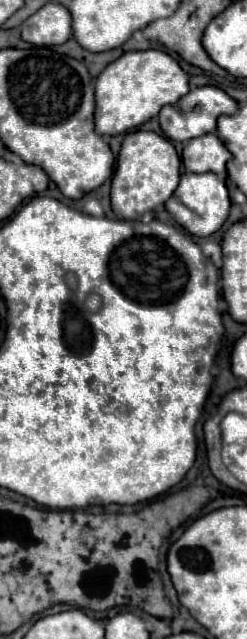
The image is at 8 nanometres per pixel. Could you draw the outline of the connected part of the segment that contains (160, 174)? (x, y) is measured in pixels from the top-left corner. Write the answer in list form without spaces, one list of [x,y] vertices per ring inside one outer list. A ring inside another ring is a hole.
[[[137,130],[125,136],[117,158],[117,170],[111,180],[111,208],[117,218],[135,220],[137,214],[157,210],[177,188],[181,176],[181,158],[169,138],[155,132]]]

